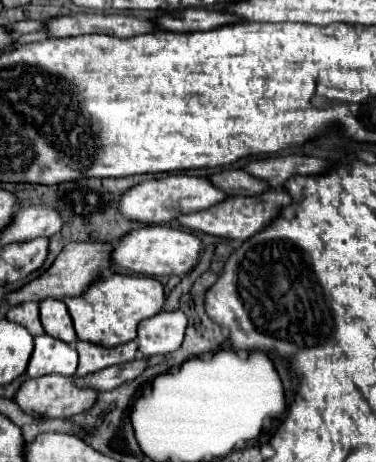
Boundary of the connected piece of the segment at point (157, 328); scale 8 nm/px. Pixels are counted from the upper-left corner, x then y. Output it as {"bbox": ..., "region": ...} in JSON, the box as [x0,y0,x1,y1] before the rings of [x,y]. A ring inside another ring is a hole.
{"bbox":[138,309,186,357],"region":[[[182,309],[162,311],[138,325],[138,353],[142,357],[166,355],[182,345],[186,315]]]}

